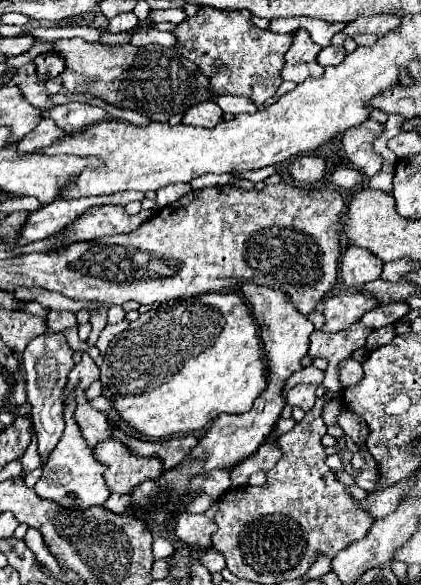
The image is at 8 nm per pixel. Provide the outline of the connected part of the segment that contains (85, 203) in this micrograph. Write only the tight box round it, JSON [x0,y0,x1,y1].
[16,191,140,245]

